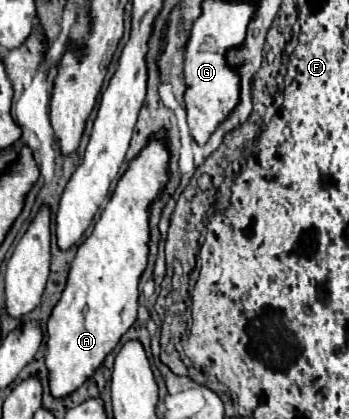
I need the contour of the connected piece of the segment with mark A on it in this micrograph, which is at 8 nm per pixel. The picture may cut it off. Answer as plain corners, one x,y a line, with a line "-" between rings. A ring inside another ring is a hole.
157,132
143,152
131,160
91,236
77,248
67,286
51,310
47,320
45,366
49,370
51,396
57,400
67,398
83,386
137,320
137,286
149,252
149,204
157,200
167,182
169,152
163,140
165,134

